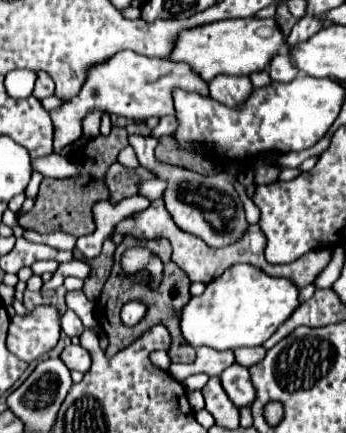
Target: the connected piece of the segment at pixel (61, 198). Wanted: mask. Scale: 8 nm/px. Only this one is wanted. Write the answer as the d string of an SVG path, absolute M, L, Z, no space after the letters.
M112 128L112 132L108 136L98 134L96 138L88 140L86 146L80 146L76 150L76 154L72 150L68 156L70 156L72 164L76 158L76 168L80 170L80 174L72 176L72 178L62 178L62 180L44 178L40 184L40 192L38 192L38 198L34 202L34 208L28 214L24 214L22 218L18 218L18 224L26 230L36 230L42 234L56 232L56 230L68 232L76 238L80 238L84 234L92 234L96 230L92 208L96 202L110 198L110 192L104 184L104 176L106 176L108 168L116 162L120 150L126 146L128 146L126 128Z

